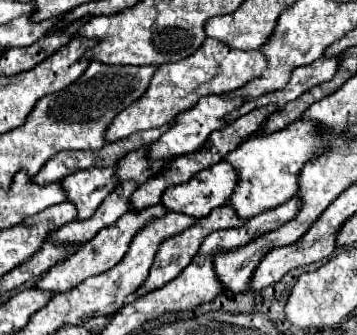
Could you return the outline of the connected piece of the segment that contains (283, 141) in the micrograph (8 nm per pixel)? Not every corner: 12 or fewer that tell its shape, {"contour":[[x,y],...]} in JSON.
{"contour":[[311,121],[247,139],[227,205],[239,219],[297,193],[305,161],[327,141]]}

